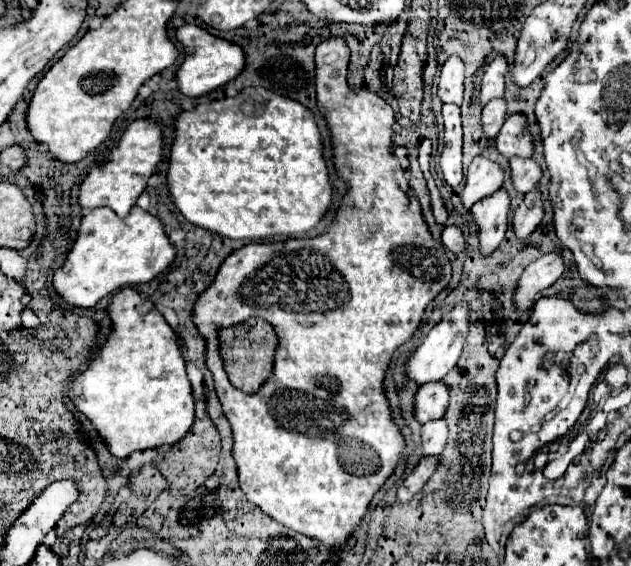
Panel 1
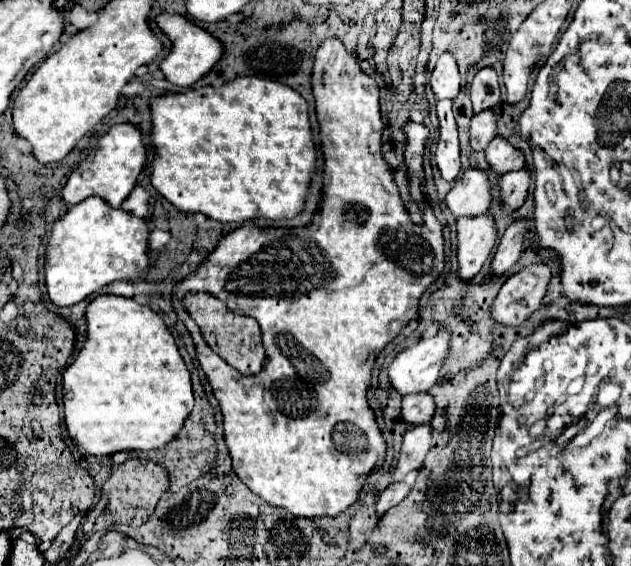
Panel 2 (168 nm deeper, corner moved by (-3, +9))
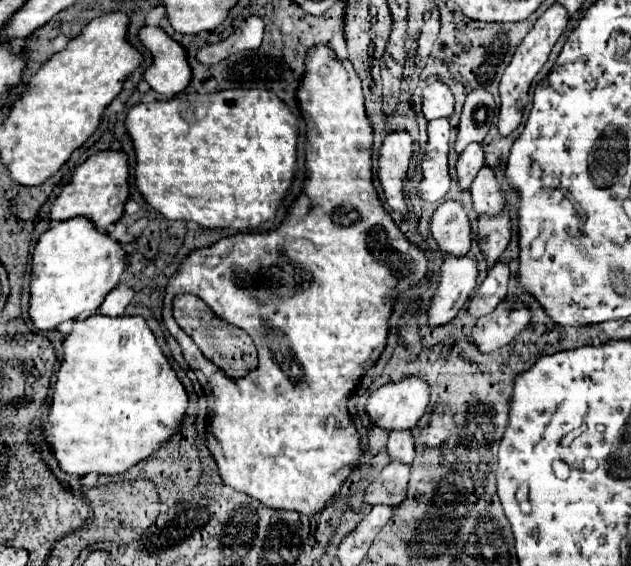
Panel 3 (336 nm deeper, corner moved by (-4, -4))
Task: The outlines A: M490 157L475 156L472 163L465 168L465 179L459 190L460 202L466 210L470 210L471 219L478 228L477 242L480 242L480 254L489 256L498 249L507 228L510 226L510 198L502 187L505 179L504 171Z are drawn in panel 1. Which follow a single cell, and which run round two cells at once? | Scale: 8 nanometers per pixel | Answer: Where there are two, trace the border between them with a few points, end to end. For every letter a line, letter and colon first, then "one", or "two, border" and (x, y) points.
A: two, border (502, 188), (480, 199), (470, 210)

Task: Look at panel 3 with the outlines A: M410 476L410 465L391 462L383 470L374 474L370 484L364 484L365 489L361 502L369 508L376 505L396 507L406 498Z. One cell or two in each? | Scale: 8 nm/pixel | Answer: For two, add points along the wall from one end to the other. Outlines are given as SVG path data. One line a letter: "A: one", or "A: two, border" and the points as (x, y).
A: one

